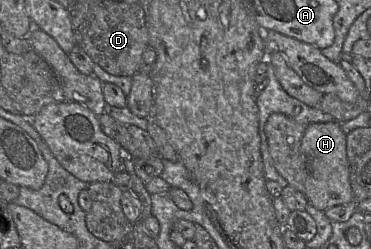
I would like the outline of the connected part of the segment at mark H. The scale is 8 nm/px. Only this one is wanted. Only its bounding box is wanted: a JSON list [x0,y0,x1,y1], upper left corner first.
[301,122,353,211]

